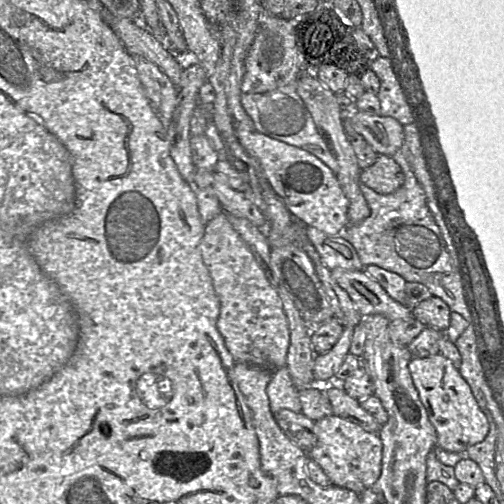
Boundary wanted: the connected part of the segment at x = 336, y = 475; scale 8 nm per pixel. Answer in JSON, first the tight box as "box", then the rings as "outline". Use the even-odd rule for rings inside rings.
{"box":[307,414,382,492],"outline":[[[334,414],[315,421],[316,444],[307,452],[325,472],[331,485],[356,492],[372,486],[381,474],[382,442],[378,434]]]}

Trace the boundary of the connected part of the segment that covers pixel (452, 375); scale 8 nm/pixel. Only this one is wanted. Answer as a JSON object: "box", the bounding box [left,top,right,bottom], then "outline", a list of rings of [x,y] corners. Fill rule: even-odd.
{"box":[408,353,489,453],"outline":[[[437,353],[425,358],[412,358],[408,363],[412,381],[428,418],[437,434],[437,447],[449,452],[465,453],[466,449],[485,439],[489,425],[467,382],[452,362]]]}

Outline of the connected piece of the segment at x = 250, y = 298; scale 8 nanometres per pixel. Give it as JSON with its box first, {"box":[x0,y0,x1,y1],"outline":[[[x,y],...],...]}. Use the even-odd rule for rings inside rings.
{"box":[200,209,290,370],"outline":[[[223,209],[206,224],[200,252],[220,302],[217,328],[234,361],[271,370],[285,367],[290,332],[282,300]]]}

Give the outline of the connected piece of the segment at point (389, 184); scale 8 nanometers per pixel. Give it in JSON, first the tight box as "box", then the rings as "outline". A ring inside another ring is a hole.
{"box":[359,155,404,195],"outline":[[[378,155],[373,165],[360,172],[359,181],[376,193],[387,195],[403,185],[404,174],[391,156]]]}

